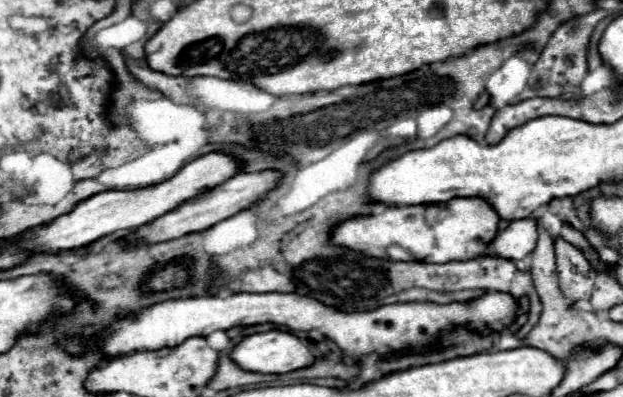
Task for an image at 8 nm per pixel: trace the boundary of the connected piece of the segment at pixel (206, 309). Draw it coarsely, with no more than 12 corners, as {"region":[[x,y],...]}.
{"region":[[291,293],[167,299],[117,317],[103,359],[257,323],[321,331],[349,359],[491,333],[509,293],[345,313]]}

